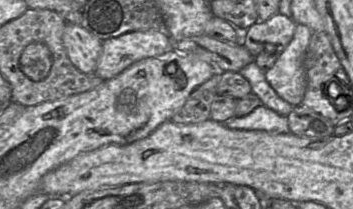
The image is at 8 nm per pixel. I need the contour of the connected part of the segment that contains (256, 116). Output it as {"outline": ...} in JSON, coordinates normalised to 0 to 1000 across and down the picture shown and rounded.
{"outline":[[[739,502],[688,560],[663,560],[632,589],[663,622],[739,622],[759,636],[816,641],[822,617],[810,555]]]}

